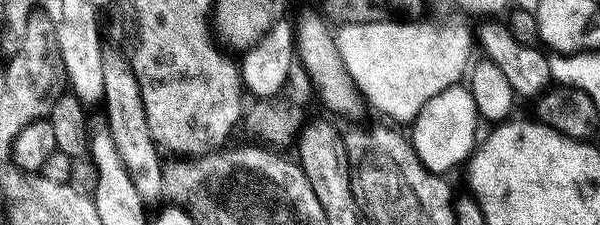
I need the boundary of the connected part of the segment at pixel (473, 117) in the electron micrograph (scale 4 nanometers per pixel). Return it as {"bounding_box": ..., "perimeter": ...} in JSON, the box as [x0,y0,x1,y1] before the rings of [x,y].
{"bounding_box":[410,85,480,173],"perimeter":[[[455,85],[436,93],[432,101],[422,104],[420,113],[412,121],[410,140],[426,168],[435,173],[447,173],[469,160],[479,138],[478,125],[480,118],[469,86]]]}

